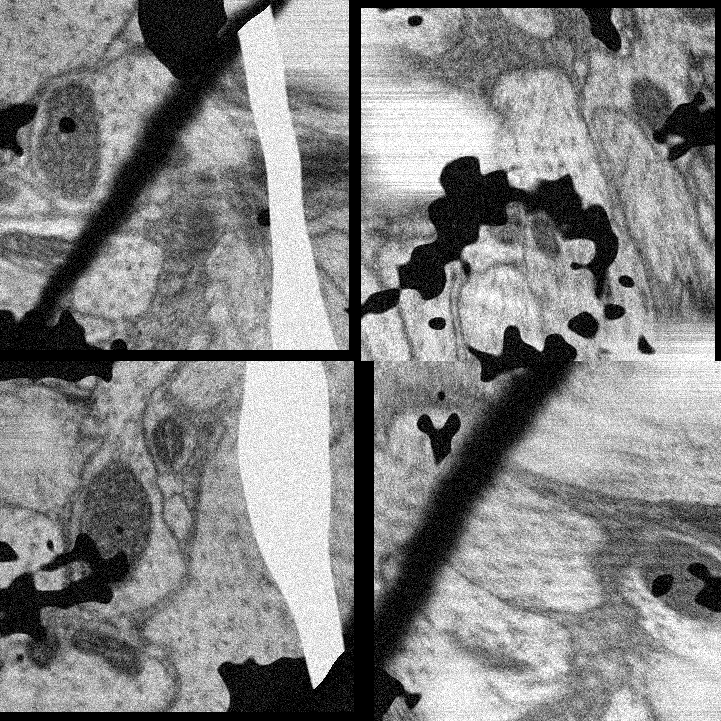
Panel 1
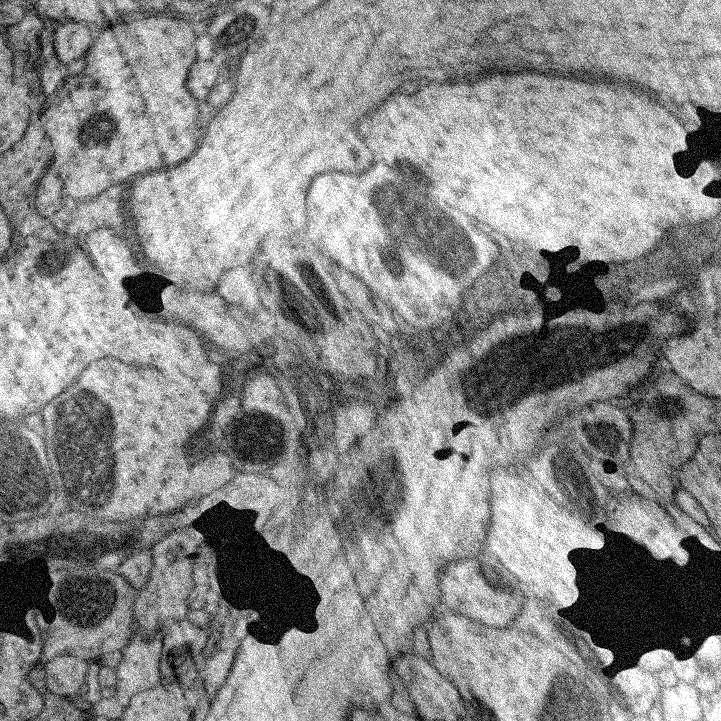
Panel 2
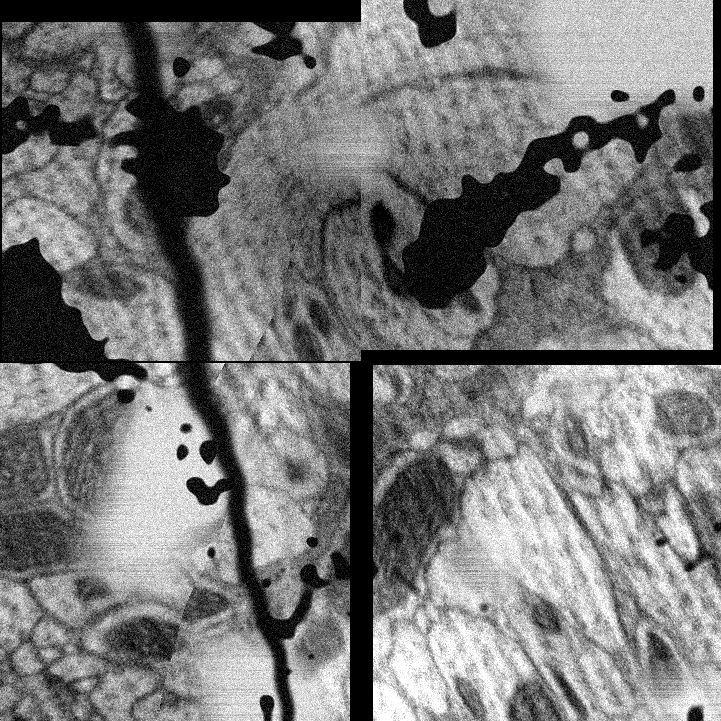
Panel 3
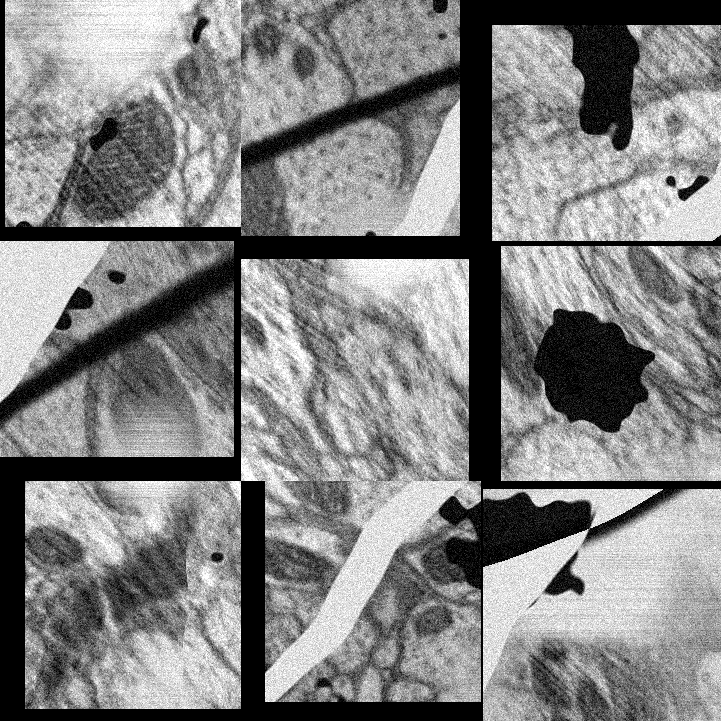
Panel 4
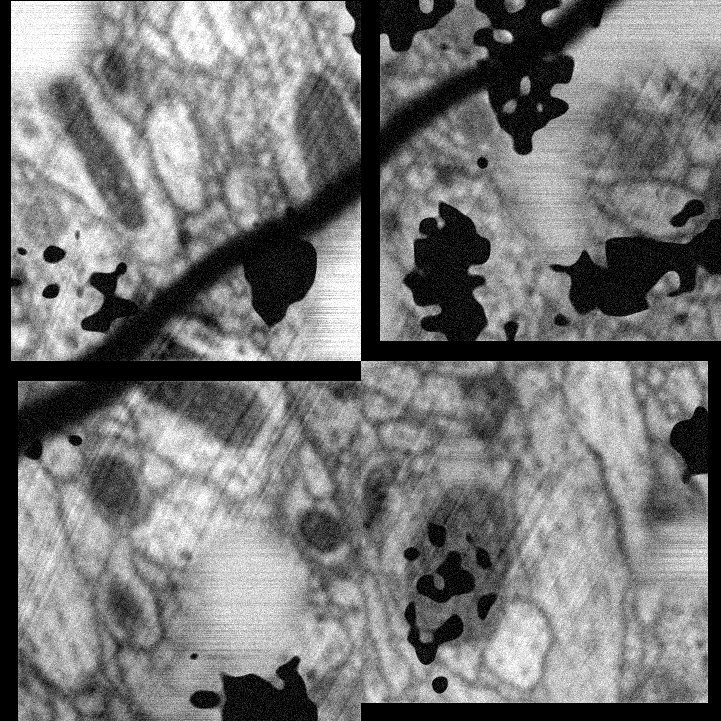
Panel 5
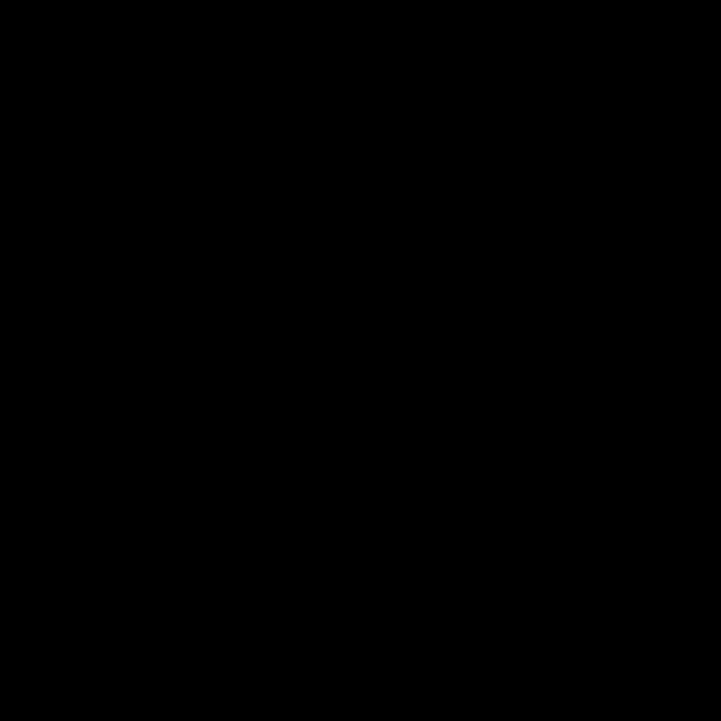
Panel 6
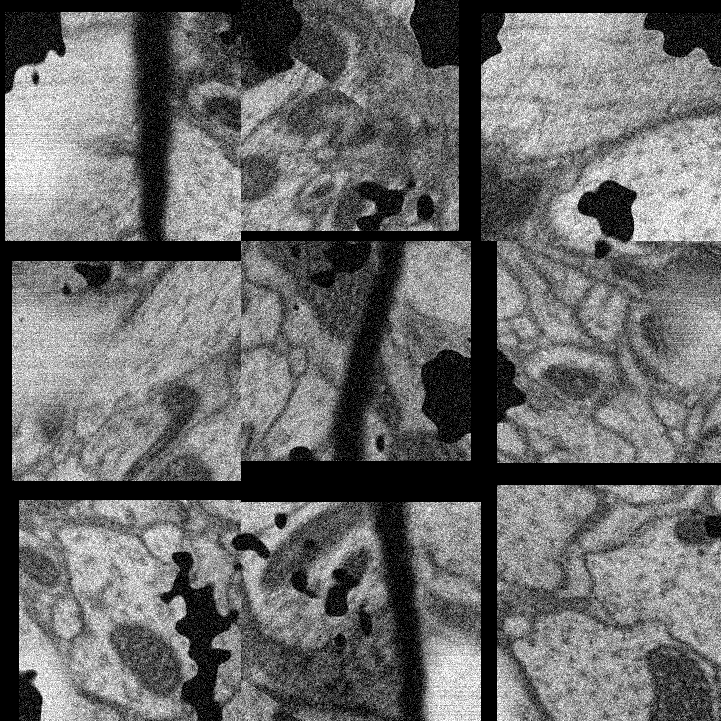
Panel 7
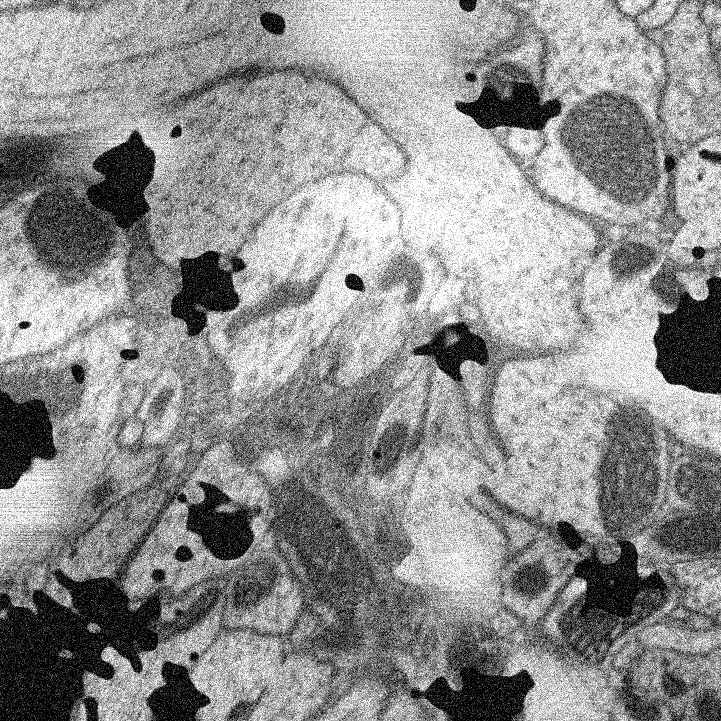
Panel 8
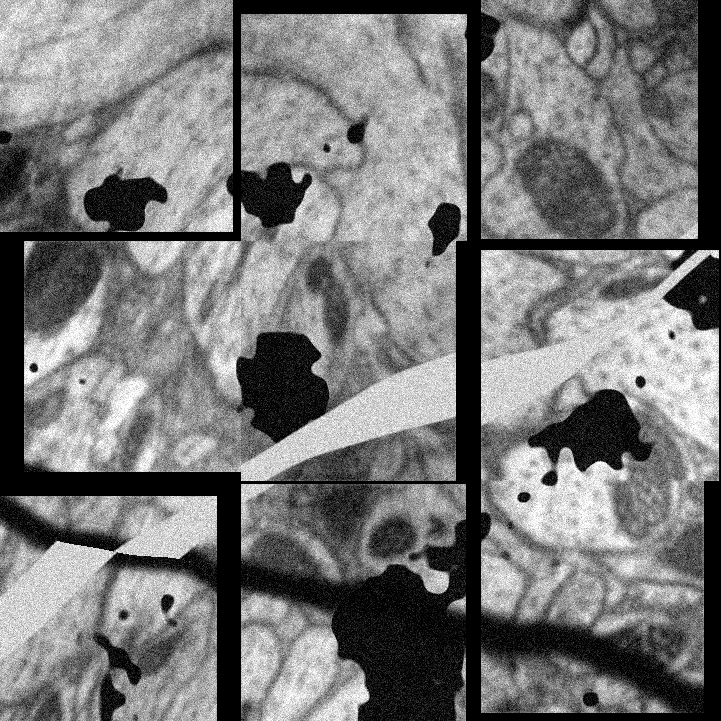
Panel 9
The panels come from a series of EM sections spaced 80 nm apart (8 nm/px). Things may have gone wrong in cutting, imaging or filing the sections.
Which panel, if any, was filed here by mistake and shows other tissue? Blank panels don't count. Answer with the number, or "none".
5

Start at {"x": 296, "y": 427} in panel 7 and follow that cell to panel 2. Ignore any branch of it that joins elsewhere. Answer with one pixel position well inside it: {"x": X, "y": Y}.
{"x": 424, "y": 693}

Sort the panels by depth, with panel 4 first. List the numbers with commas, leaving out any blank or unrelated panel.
4, 1, 8, 9, 3, 7, 2

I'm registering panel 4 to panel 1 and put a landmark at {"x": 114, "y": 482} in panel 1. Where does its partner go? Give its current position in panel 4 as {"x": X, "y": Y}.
{"x": 136, "y": 116}

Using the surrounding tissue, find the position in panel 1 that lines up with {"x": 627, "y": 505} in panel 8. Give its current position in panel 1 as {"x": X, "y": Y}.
{"x": 71, "y": 166}

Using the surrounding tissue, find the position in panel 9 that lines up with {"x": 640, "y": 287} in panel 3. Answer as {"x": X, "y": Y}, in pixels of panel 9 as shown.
{"x": 67, "y": 329}

